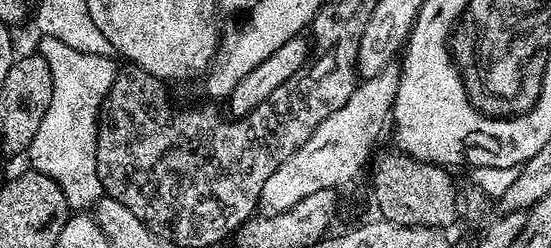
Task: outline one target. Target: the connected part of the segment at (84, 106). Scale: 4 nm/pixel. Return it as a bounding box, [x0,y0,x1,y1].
[27,35,119,212]

